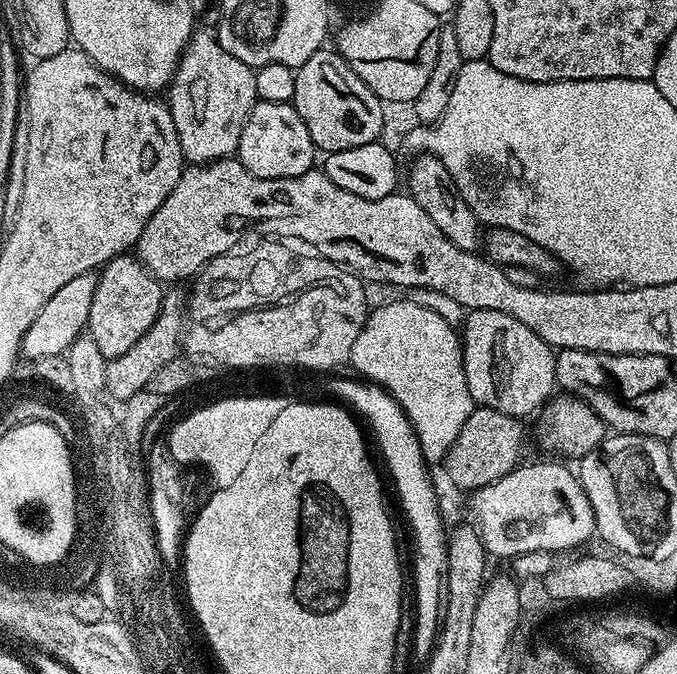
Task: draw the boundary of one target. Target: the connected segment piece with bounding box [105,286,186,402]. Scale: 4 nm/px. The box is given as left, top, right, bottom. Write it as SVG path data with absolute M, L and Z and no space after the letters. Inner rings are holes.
M172 286L165 291L164 301L160 307L158 318L126 354L107 361L105 366L105 382L107 395L112 395L116 402L123 402L128 397L128 386L148 387L154 373L166 366L166 362L177 359L182 348L182 337L186 331L186 292L180 286ZM177 351L177 352L176 352Z

